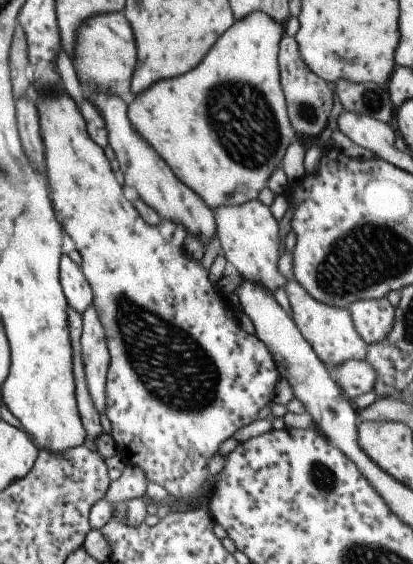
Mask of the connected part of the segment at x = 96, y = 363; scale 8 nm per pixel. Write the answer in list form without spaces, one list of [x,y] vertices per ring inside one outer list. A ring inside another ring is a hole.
[[[92,305],[81,315],[80,330],[80,360],[85,391],[94,410],[98,414],[105,414],[105,384],[109,356],[100,321]]]

